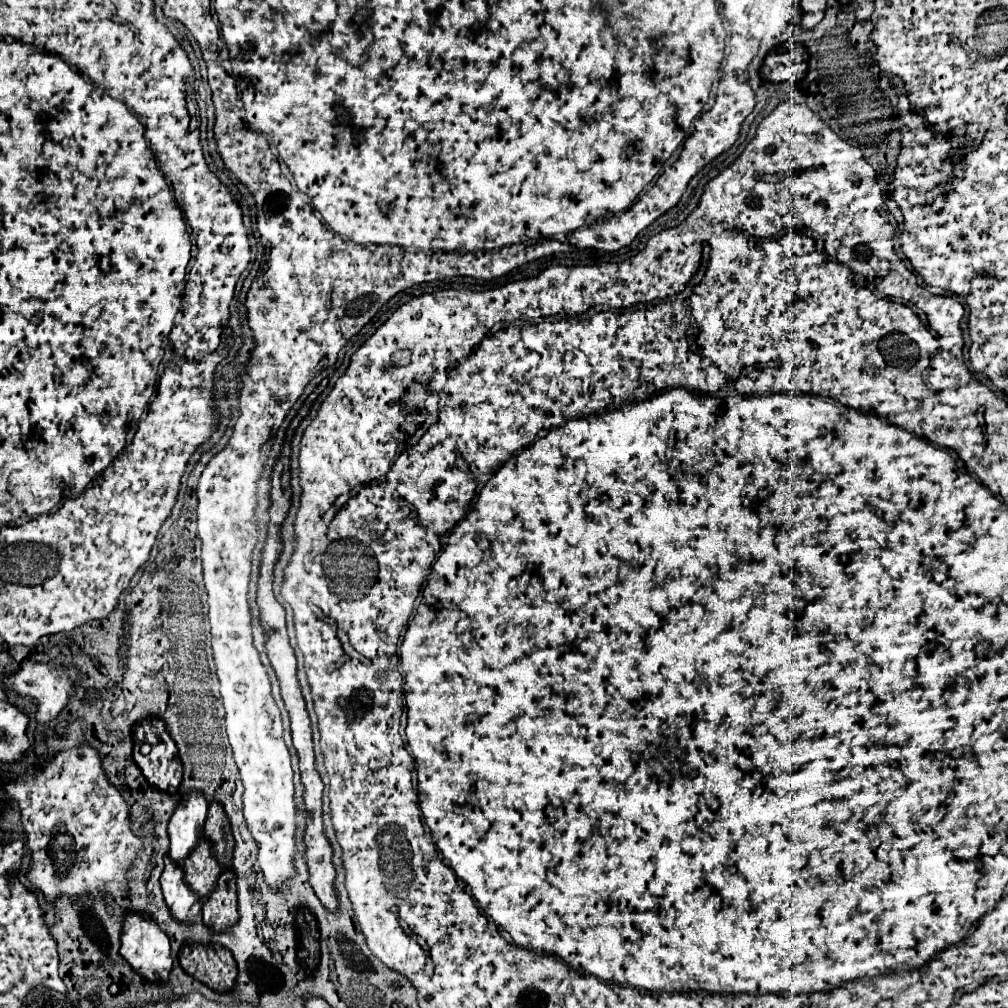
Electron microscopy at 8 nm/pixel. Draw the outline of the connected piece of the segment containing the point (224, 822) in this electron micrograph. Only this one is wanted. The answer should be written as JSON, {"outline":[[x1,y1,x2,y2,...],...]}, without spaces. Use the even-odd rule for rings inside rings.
{"outline":[[212,800,208,808,208,818,204,824,204,836,212,842,218,862,228,868,232,866,232,852,234,852,234,838,230,830,228,816,218,800]]}

